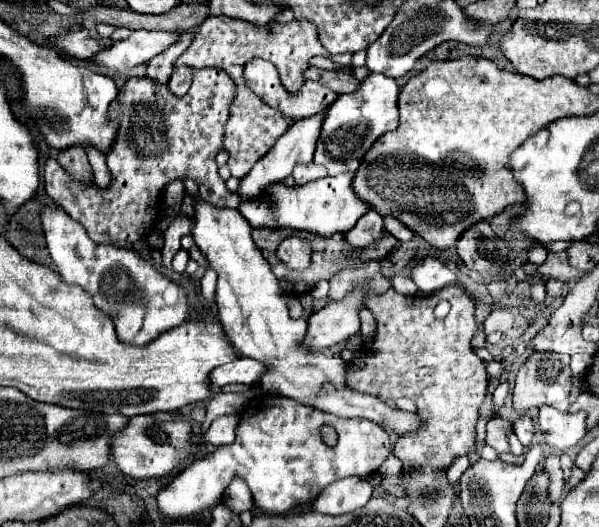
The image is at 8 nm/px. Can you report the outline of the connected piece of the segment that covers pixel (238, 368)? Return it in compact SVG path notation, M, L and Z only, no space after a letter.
M238 357L232 363L220 365L216 369L212 369L210 375L210 387L212 389L222 389L228 383L246 383L252 385L260 379L260 375L264 373L264 365L256 363L254 359L244 359Z

